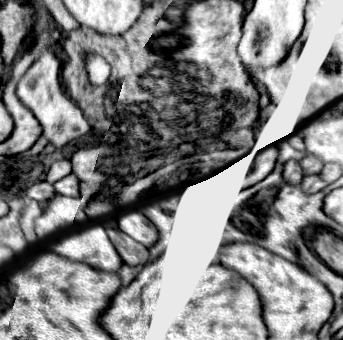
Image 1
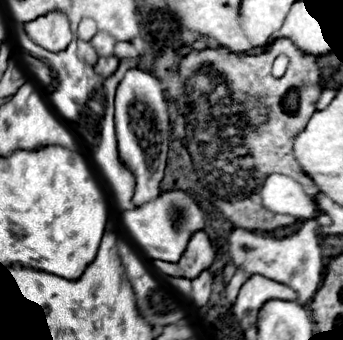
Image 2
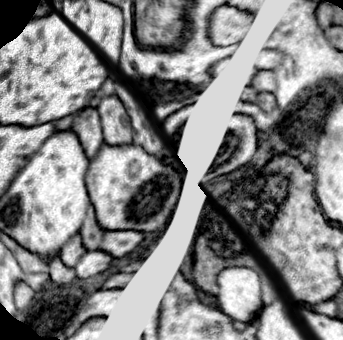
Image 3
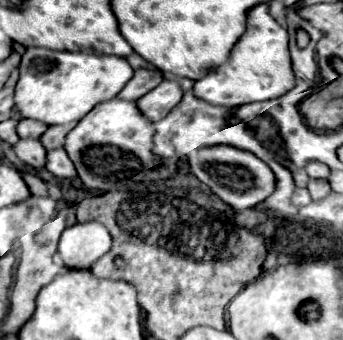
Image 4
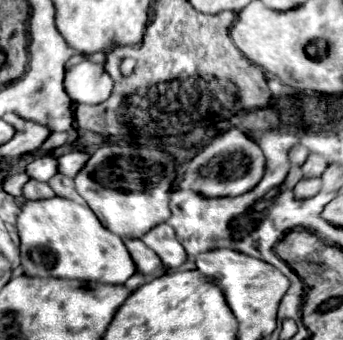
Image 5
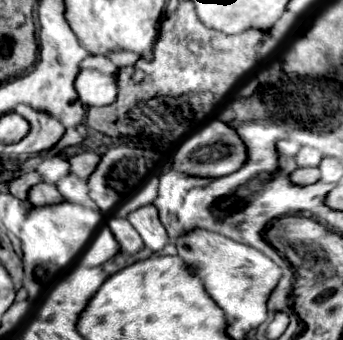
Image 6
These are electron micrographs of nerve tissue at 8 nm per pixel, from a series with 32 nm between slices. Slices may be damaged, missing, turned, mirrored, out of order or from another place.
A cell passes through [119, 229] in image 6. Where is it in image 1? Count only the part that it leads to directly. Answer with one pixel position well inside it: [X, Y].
[130, 253]

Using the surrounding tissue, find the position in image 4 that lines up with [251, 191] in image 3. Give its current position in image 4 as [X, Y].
[211, 228]

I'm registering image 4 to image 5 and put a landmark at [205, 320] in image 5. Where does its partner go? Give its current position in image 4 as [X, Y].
[209, 26]

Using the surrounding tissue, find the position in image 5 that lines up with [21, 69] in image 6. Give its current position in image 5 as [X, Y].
[13, 81]

